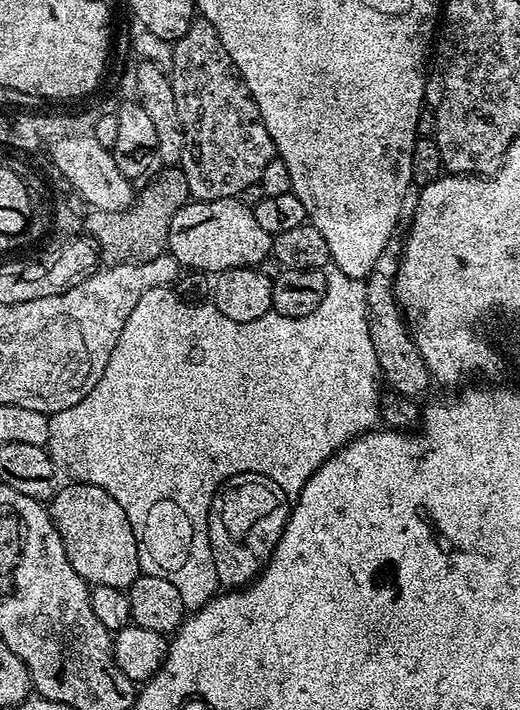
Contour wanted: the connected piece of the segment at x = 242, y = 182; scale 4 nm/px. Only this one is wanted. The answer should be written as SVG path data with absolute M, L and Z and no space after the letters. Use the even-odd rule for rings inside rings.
M193 19L186 34L171 47L170 89L184 139L178 167L186 178L189 197L192 200L239 197L246 186L261 179L260 175L276 156L270 134L260 121L260 111L208 20Z

